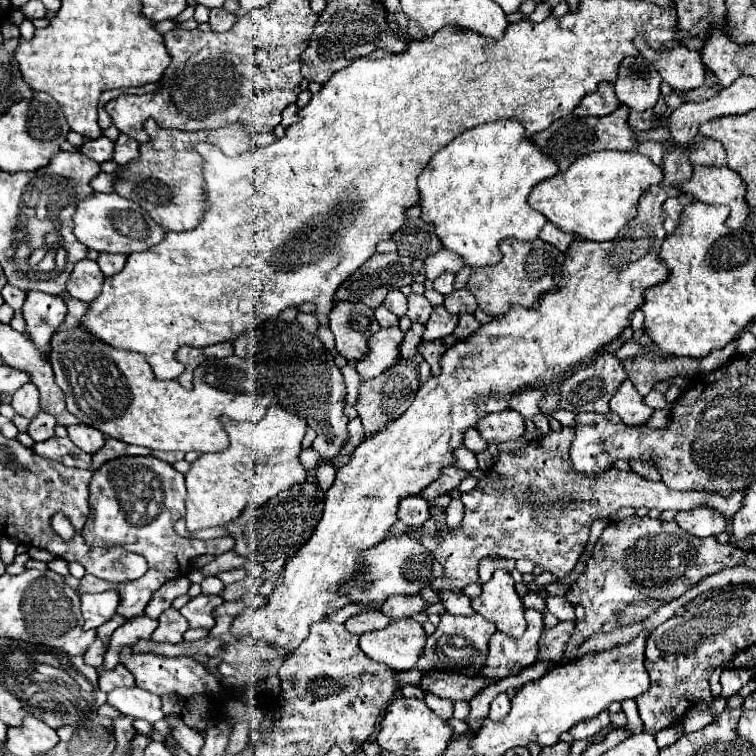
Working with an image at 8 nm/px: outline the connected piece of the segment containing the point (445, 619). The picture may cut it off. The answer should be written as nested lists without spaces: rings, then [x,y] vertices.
[[[442,614],[440,624],[436,626],[436,632],[428,636],[424,646],[424,656],[432,664],[434,670],[442,672],[454,672],[454,674],[466,674],[466,676],[478,676],[480,668],[484,666],[484,660],[488,656],[488,640],[496,632],[496,626],[482,618],[480,614],[472,616],[454,616],[454,614]]]

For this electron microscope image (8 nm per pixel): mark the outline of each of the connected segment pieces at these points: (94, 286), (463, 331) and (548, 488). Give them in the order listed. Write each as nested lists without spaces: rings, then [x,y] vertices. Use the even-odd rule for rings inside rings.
[[[84,258],[84,260],[76,262],[76,266],[70,274],[70,280],[66,284],[66,292],[76,300],[92,302],[98,296],[102,282],[104,282],[104,274],[98,268],[98,264]]]
[[[460,314],[460,322],[454,330],[454,336],[456,340],[468,340],[478,328],[480,328],[480,322],[472,314]]]
[[[572,428],[550,432],[528,442],[516,452],[500,452],[492,468],[484,474],[478,486],[464,492],[464,518],[458,530],[426,534],[424,528],[408,528],[406,534],[422,542],[432,556],[444,566],[444,578],[432,582],[434,590],[462,590],[466,584],[478,582],[478,564],[484,558],[528,558],[544,572],[552,572],[564,580],[584,550],[590,526],[596,518],[608,518],[620,508],[656,508],[656,510],[692,510],[708,506],[732,518],[742,506],[746,490],[730,496],[688,490],[670,490],[664,482],[646,480],[634,472],[620,472],[611,467],[598,476],[586,476],[574,470],[568,450],[572,444]]]

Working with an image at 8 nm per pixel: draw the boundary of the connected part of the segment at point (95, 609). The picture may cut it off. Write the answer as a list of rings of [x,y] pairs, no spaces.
[[[108,590],[102,594],[84,594],[82,596],[82,616],[84,616],[84,630],[98,628],[108,622],[118,606],[118,592]]]

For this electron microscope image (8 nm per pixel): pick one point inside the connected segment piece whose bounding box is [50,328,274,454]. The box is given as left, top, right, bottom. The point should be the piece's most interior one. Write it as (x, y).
(117, 393)

